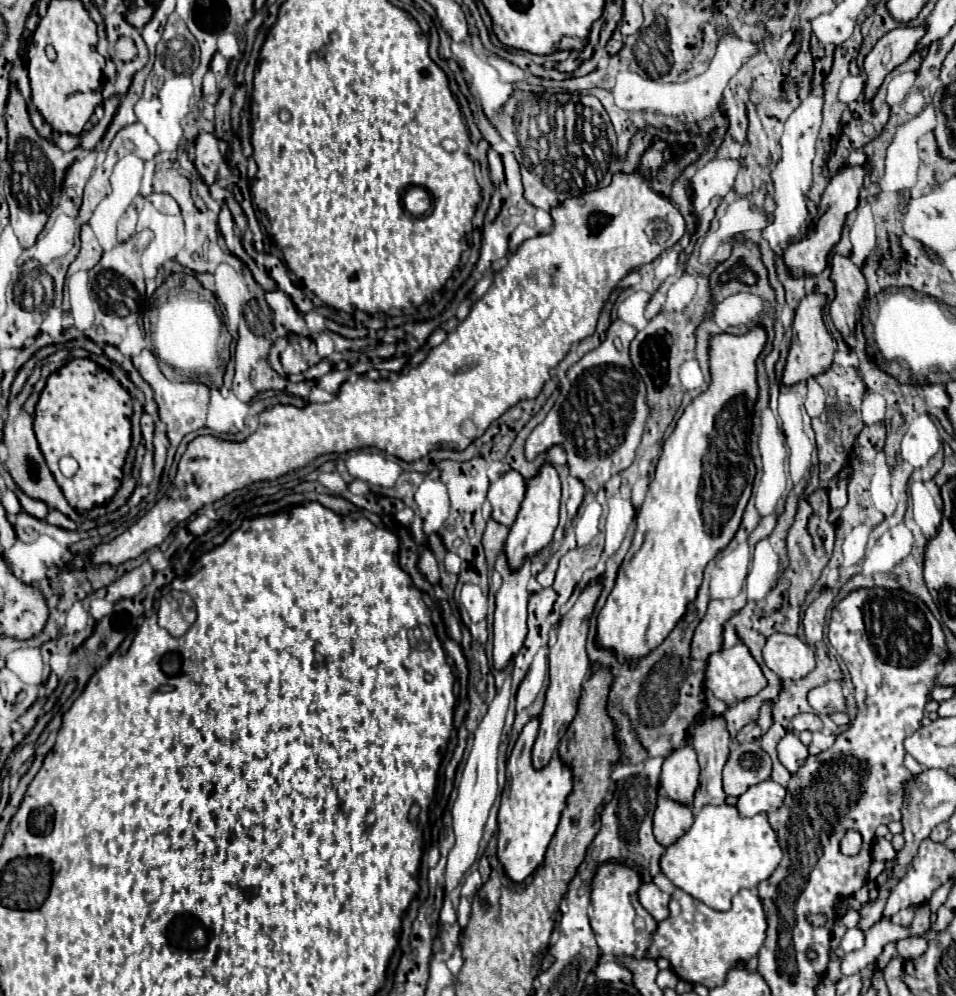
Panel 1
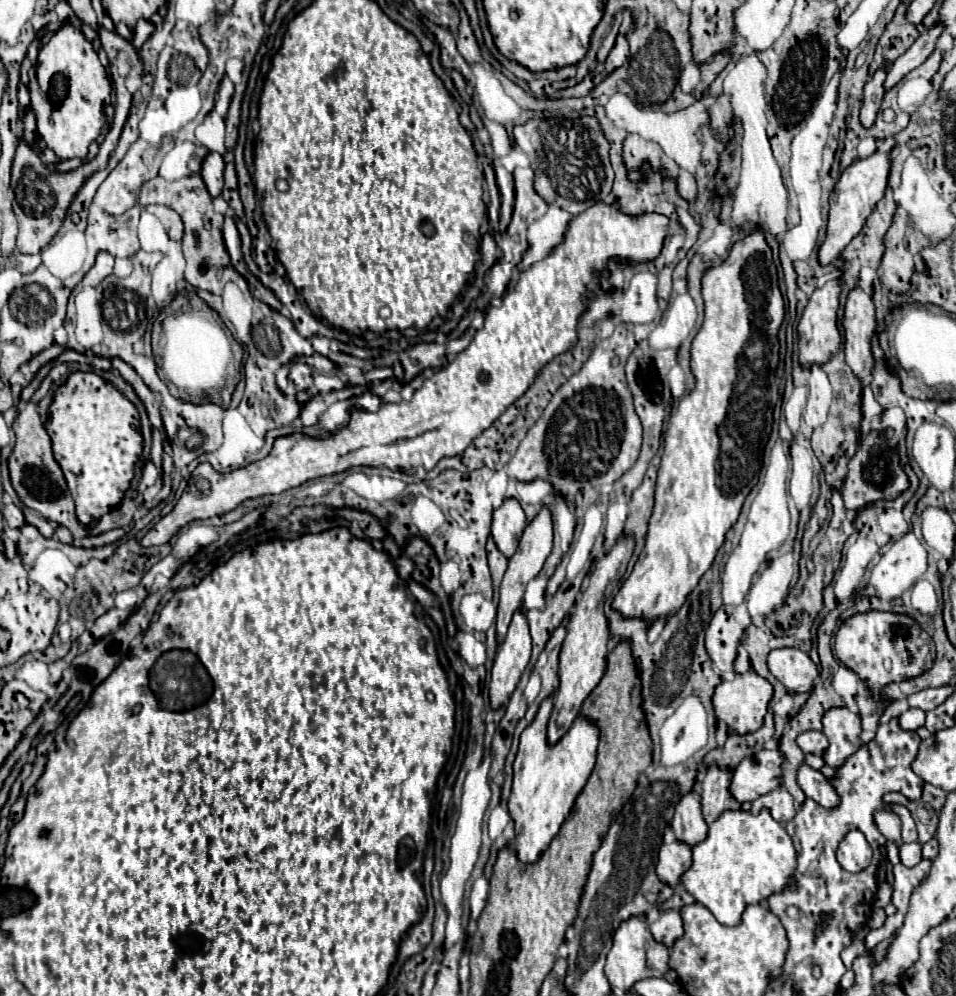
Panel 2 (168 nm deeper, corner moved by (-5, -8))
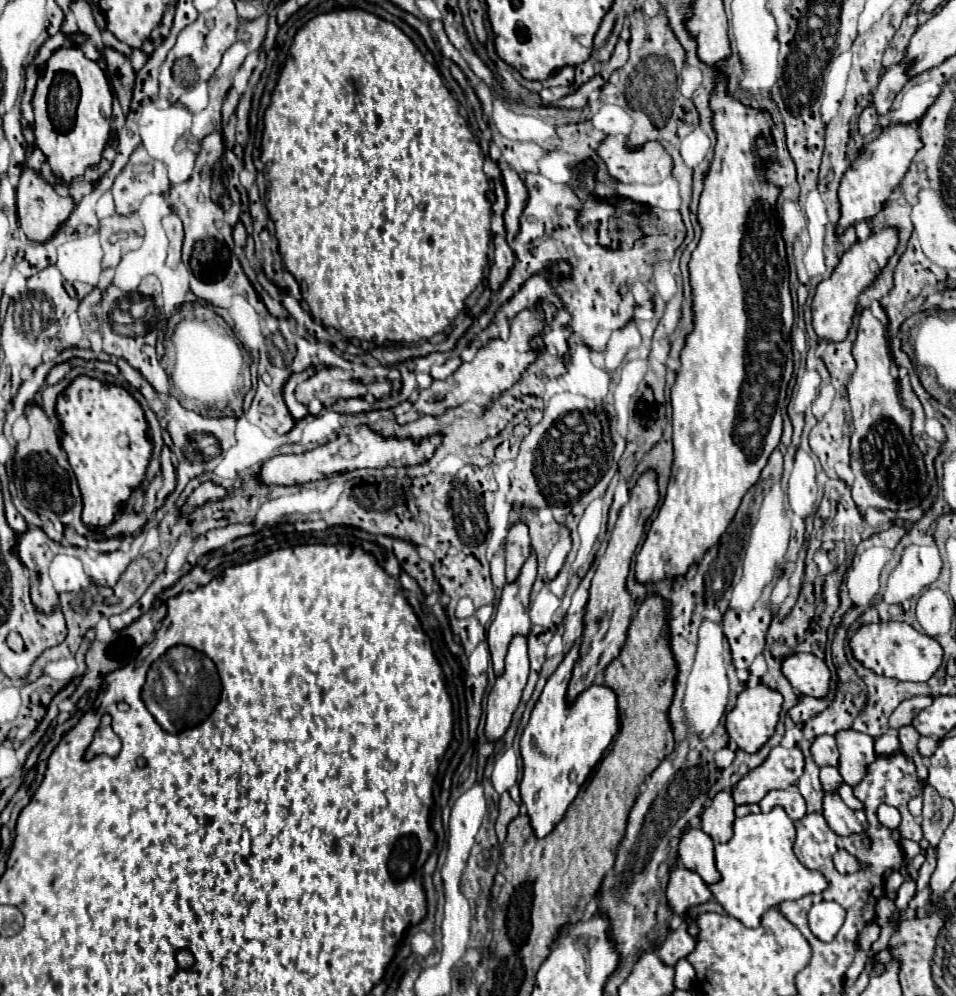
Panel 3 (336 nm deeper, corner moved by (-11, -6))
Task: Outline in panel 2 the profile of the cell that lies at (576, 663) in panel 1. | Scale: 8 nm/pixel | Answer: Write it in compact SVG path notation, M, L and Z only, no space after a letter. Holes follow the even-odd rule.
M623 536L617 542L617 546L595 566L589 578L589 586L583 592L583 598L571 610L571 620L567 624L567 636L563 640L561 654L559 654L559 688L553 696L553 712L551 712L549 726L547 726L549 744L557 744L567 734L567 730L573 726L575 718L579 716L579 710L585 698L591 694L591 690L599 684L599 680L605 674L605 656L607 656L607 642L609 642L607 620L603 614L605 594L617 588L621 576L625 574L633 546L635 542L631 536Z

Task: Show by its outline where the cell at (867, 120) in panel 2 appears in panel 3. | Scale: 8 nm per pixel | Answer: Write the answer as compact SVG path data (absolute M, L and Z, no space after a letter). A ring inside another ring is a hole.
M867 106L863 112L861 112L861 116L859 116L859 134L861 136L869 136L869 134L873 134L873 130L875 130L875 126L877 126L877 112L871 108L871 106Z

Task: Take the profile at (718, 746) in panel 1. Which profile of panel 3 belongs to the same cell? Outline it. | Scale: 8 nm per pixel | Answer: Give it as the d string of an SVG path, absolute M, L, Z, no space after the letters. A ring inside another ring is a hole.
M719 792L711 806L705 808L701 816L701 828L709 834L709 838L715 844L725 844L731 838L733 832L733 820L735 820L735 802L731 798L731 792Z

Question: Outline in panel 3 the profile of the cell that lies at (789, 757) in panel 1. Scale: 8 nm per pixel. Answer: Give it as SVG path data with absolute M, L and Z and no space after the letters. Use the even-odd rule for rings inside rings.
M827 794L823 800L823 816L829 828L839 836L863 834L867 830L867 818L863 812L851 810L843 804L839 794Z

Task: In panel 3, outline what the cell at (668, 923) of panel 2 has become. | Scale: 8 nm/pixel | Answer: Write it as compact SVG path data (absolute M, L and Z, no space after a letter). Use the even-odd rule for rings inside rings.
M681 924L677 930L669 932L667 940L665 940L663 946L657 950L657 956L663 960L663 964L675 966L677 960L687 958L693 950L695 950L695 940L687 934L685 926Z

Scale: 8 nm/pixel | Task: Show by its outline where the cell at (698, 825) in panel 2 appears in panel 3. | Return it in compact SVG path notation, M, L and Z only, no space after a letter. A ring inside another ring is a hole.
M691 826L679 844L679 860L685 868L691 868L701 876L705 884L715 884L719 880L719 870L713 858L713 840L699 828Z

